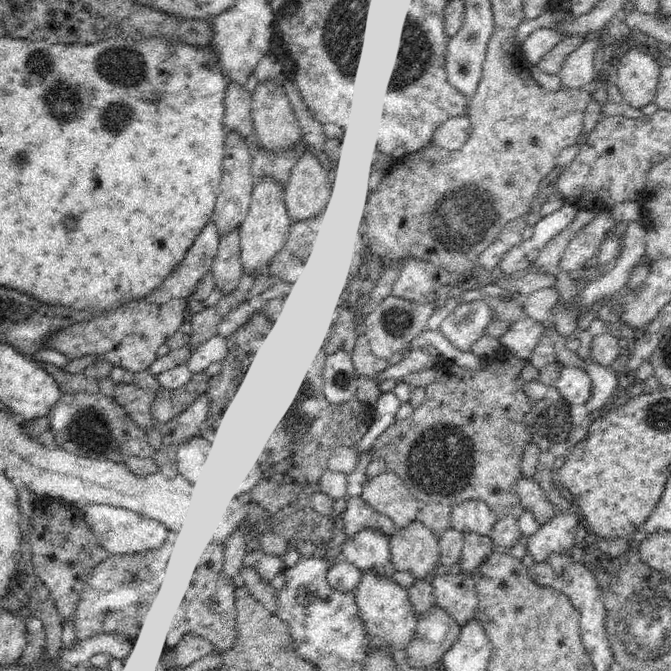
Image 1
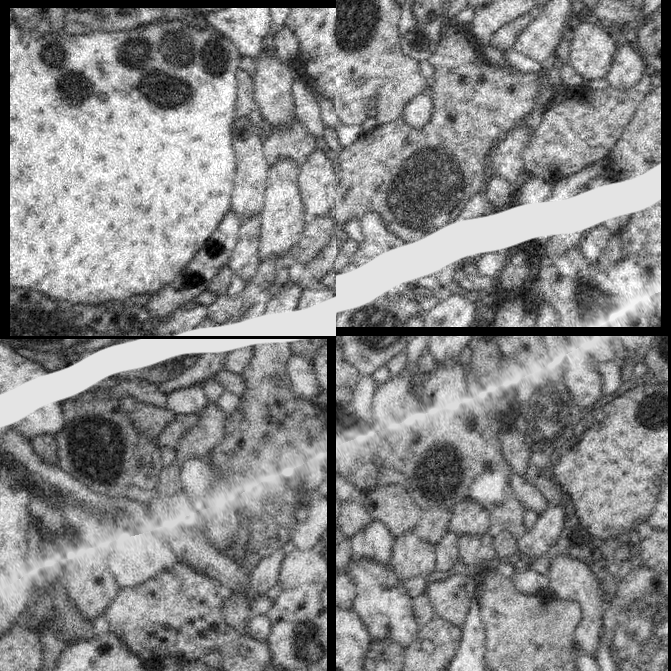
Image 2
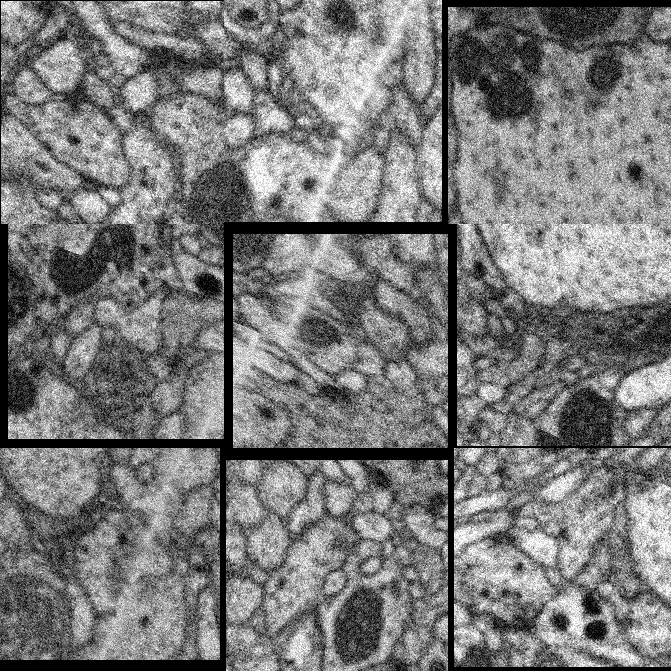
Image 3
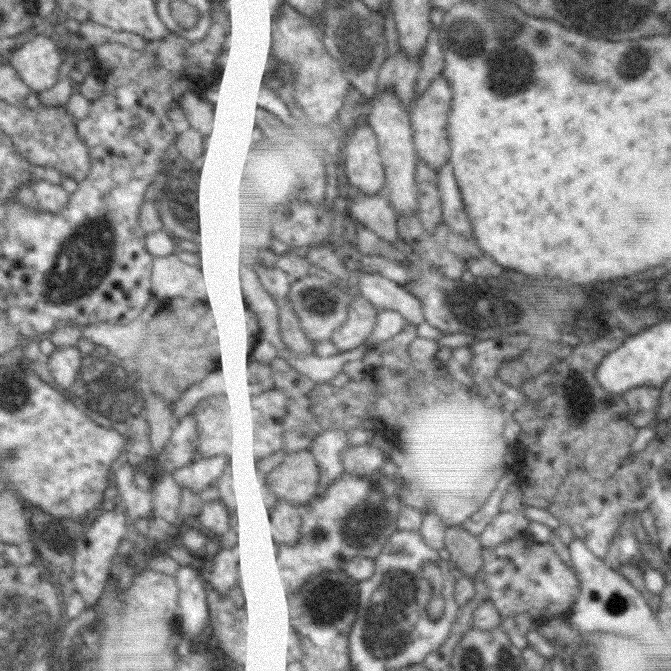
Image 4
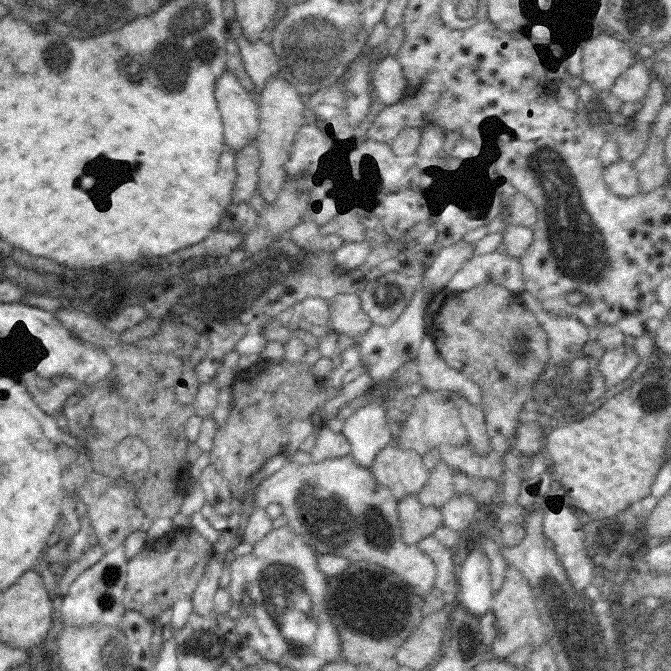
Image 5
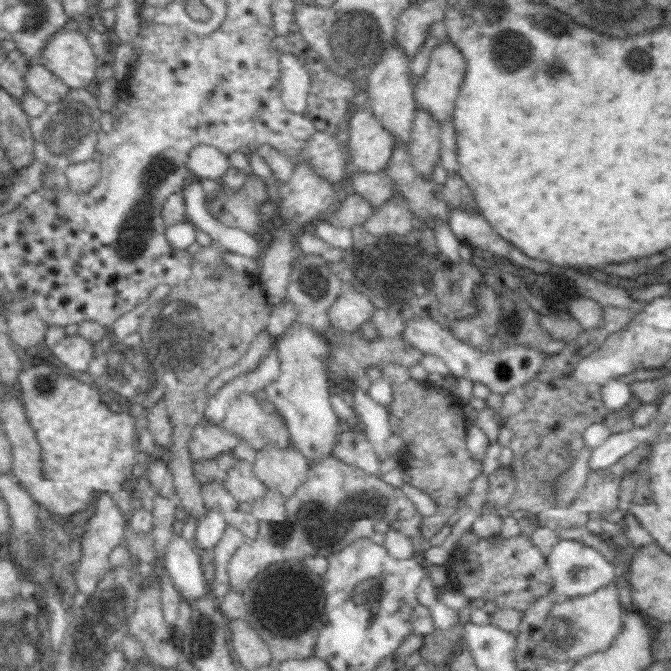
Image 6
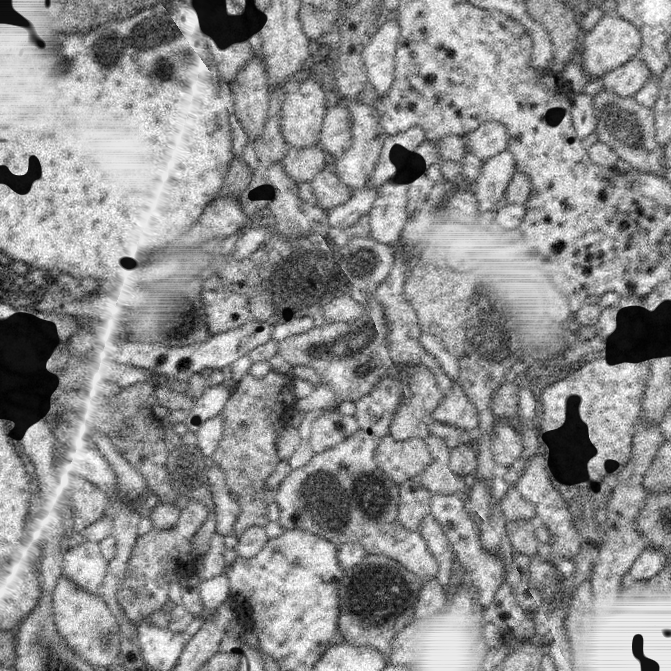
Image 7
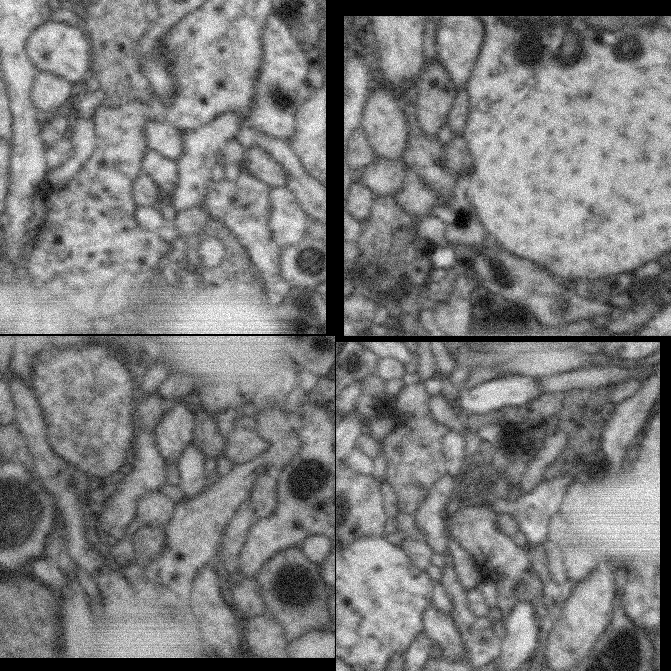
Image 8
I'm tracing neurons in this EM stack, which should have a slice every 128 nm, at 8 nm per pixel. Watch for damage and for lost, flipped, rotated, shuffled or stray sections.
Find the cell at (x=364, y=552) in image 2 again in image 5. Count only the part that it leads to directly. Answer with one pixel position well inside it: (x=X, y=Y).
(x=367, y=430)

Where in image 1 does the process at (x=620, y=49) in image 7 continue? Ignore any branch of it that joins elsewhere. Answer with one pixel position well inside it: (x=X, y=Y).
(x=637, y=75)

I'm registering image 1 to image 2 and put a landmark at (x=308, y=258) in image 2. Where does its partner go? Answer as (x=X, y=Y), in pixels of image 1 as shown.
(x=289, y=252)

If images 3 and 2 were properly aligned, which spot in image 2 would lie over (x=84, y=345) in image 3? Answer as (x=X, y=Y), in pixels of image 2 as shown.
(x=593, y=369)

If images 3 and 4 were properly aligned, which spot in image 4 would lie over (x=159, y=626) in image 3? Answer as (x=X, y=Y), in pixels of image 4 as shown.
(x=152, y=619)

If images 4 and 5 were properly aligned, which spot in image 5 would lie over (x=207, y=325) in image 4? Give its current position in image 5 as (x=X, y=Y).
(x=463, y=326)

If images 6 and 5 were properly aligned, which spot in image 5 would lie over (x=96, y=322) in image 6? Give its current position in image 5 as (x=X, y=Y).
(x=604, y=324)

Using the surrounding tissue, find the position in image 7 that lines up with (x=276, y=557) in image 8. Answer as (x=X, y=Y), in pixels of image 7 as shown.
(x=396, y=562)

